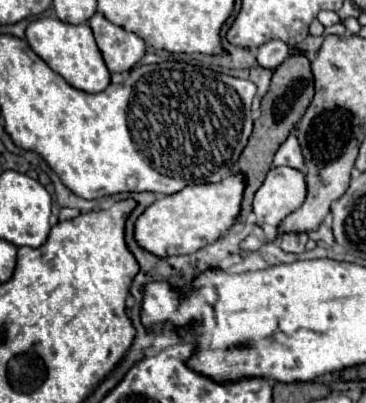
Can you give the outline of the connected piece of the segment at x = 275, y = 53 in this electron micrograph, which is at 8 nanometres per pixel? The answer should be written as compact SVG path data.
M273 39L273 41L267 41L265 45L261 45L257 49L257 61L261 67L265 69L277 69L289 55L289 45L279 41L279 39Z

